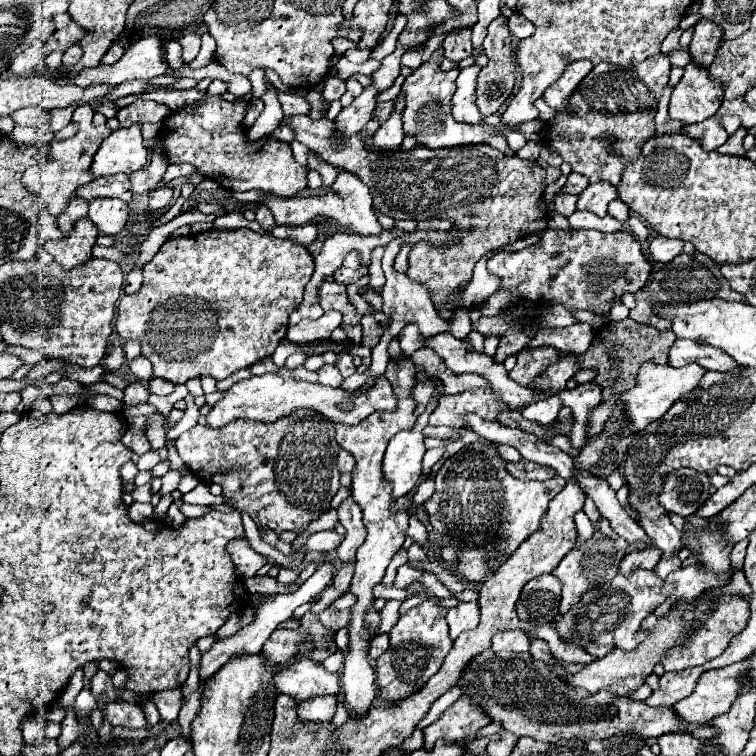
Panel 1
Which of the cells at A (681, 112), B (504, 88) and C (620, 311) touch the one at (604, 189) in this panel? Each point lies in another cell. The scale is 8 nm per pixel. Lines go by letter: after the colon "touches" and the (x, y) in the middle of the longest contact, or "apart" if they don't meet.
A: apart
B: apart
C: apart

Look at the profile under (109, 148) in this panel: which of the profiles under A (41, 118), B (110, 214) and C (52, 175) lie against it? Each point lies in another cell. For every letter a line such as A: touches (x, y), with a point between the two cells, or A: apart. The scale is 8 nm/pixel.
A: apart
B: apart
C: touches (96, 152)

